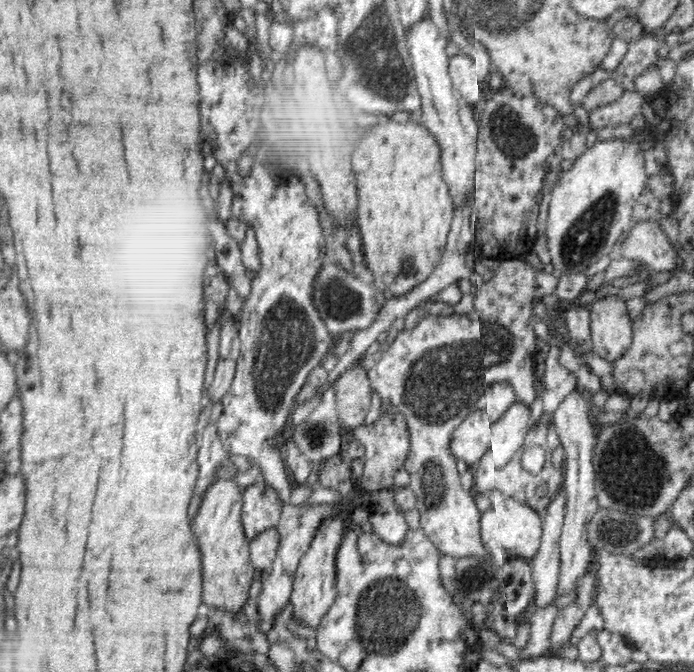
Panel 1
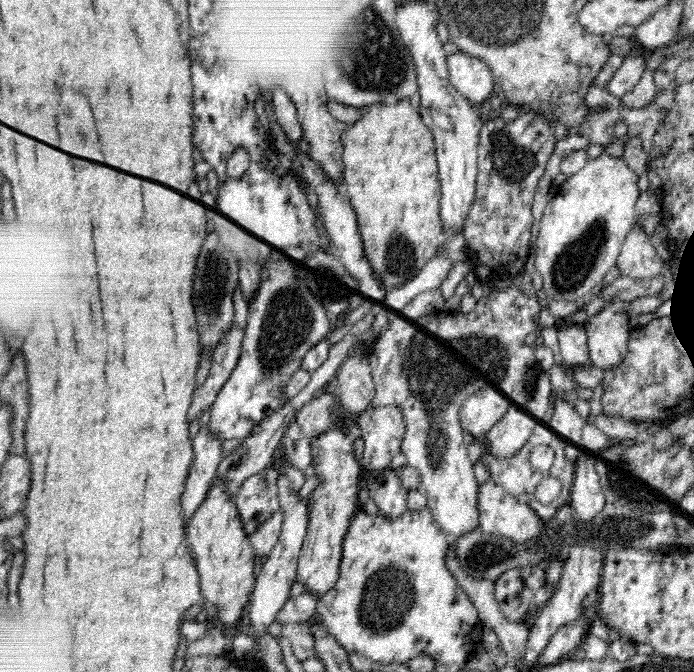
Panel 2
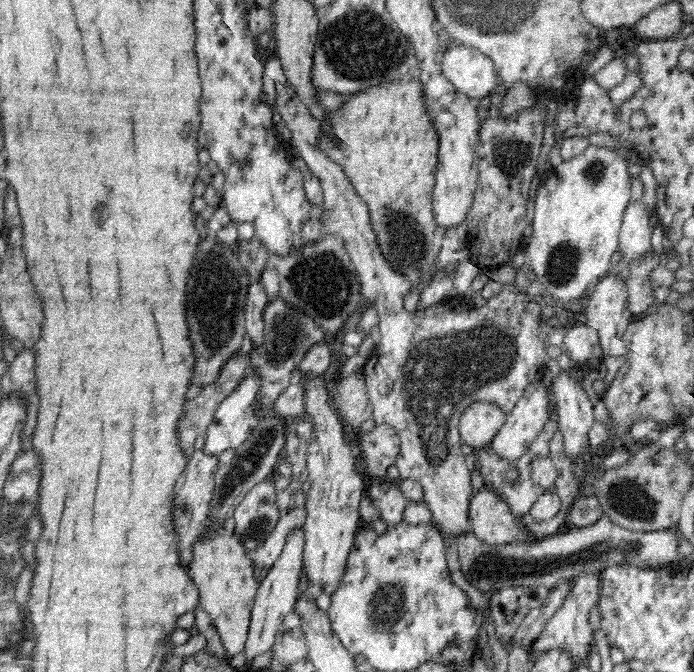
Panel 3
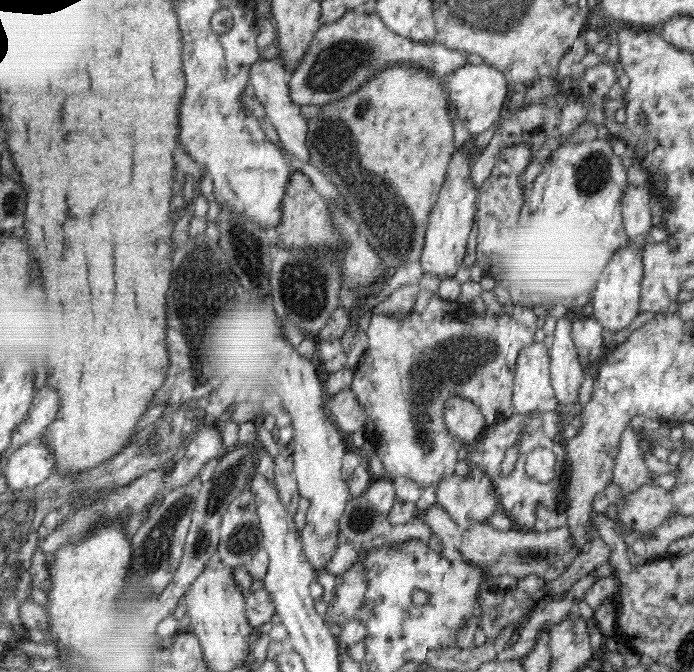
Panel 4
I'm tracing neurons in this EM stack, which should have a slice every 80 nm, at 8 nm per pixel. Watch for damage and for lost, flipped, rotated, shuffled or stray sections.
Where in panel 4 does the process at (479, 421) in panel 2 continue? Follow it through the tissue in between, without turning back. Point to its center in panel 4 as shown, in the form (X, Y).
(462, 418)

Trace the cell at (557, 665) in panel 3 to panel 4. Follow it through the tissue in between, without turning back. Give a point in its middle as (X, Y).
(537, 664)

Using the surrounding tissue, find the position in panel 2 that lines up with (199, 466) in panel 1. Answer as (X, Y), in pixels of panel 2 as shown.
(200, 451)

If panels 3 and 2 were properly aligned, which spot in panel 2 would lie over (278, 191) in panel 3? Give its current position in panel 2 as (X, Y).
(268, 196)

